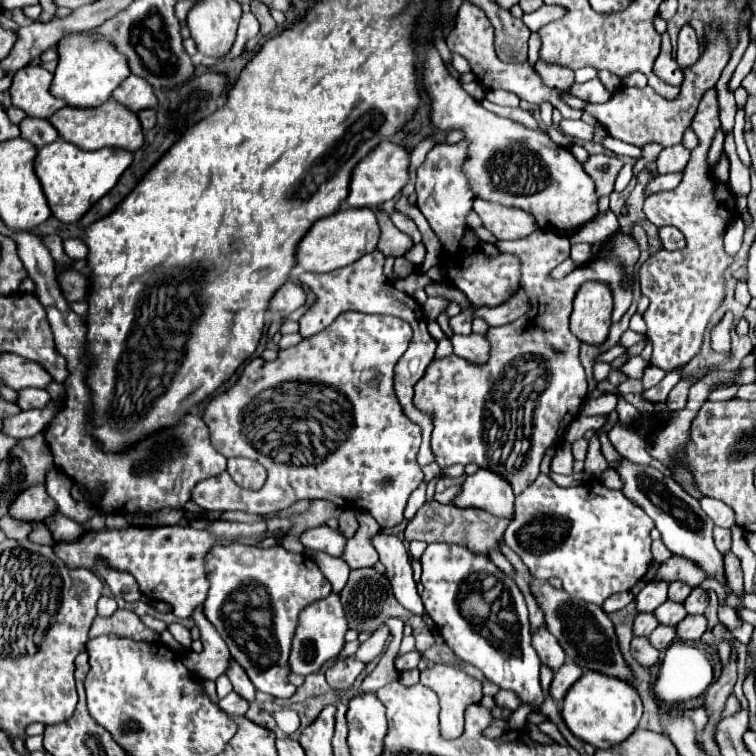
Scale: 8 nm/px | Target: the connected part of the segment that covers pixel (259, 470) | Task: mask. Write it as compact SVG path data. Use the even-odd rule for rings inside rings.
M242 457L228 459L226 471L244 489L260 489L266 479L264 467L252 459L242 459Z

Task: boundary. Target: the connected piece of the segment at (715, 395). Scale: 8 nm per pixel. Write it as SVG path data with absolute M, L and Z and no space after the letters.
M734 385L729 388L714 390L710 394L710 397L708 398L708 400L709 401L720 401L720 400L726 400L726 399L733 398L736 395L738 389L739 389L739 386Z

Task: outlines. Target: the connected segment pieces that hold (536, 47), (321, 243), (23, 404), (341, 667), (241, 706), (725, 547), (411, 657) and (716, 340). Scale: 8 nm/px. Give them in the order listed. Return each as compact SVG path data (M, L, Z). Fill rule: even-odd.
M532 33L528 41L528 62L534 66L539 60L541 39L537 33Z
M342 207L340 211L328 217L322 217L308 229L306 237L296 247L296 267L310 273L330 273L334 269L340 269L358 261L364 253L374 251L378 237L380 237L380 229L376 225L376 217L372 209Z
M24 389L20 391L20 409L44 409L50 401L50 393L46 389Z
M338 661L336 665L332 665L328 671L326 671L326 681L332 689L346 689L350 687L356 677L362 673L364 669L364 663L360 661Z
M232 693L232 695L226 695L224 699L220 699L220 707L230 715L244 715L248 711L248 701L244 701L240 695Z
M714 527L714 543L720 553L728 553L730 551L730 529Z
M414 649L414 651L410 651L410 653L404 653L402 657L398 657L398 659L396 659L396 669L398 669L398 671L414 669L414 667L418 665L418 661L420 661L420 653Z
M726 313L720 323L712 329L712 349L730 355L730 333L732 333L732 313Z

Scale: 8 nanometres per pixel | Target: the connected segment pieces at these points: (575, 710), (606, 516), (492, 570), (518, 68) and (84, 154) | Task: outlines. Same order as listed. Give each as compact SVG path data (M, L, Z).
M584 671L584 675L568 689L562 701L562 719L572 731L574 737L590 743L598 749L608 749L616 743L622 743L636 729L642 717L642 701L640 695L628 681L610 677L598 671Z
M540 473L530 487L516 495L514 517L504 533L504 543L520 555L532 577L544 581L550 577L558 577L562 579L562 589L570 597L602 605L610 595L630 591L636 581L646 575L648 565L652 563L652 529L654 521L622 491L608 489L600 481L586 481L576 487L560 487L548 475Z
M430 543L420 557L422 563L422 603L428 615L434 619L446 645L462 659L476 665L486 679L496 683L500 689L514 691L522 703L540 709L546 695L540 687L540 659L530 645L530 623L524 595L516 587L514 579L504 575L488 557L474 555L460 545Z
M468 1L462 3L462 7L458 9L458 15L456 15L456 25L454 29L448 33L446 37L446 43L448 43L448 49L452 53L460 53L462 57L468 59L470 67L472 67L472 73L476 75L478 83L484 87L484 89L504 89L504 91L512 91L516 93L522 101L528 101L528 103L536 103L540 105L542 101L550 101L556 109L558 109L564 119L580 119L582 117L582 111L580 109L572 109L568 107L564 101L560 101L560 91L554 91L554 89L548 89L540 75L528 65L528 63L502 63L494 51L494 29L488 21L488 17L484 15L484 11Z
M58 139L38 151L34 161L34 171L42 183L52 215L62 223L76 223L100 197L104 197L116 185L118 177L130 163L132 163L132 153L124 149L102 147L98 151L82 151L80 147Z

